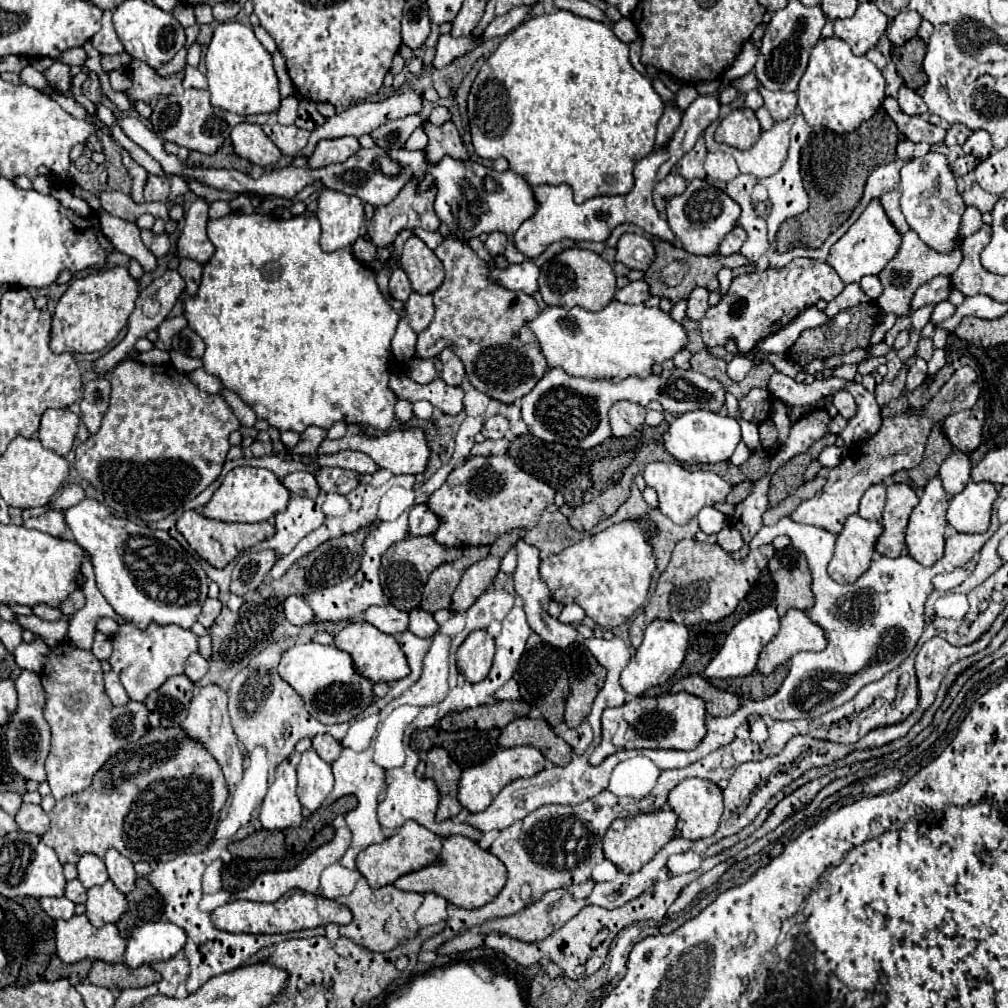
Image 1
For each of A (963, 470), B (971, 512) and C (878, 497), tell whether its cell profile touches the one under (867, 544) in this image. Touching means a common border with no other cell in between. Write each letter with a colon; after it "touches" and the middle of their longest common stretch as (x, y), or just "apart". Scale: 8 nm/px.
A: apart
B: apart
C: touches (867, 519)

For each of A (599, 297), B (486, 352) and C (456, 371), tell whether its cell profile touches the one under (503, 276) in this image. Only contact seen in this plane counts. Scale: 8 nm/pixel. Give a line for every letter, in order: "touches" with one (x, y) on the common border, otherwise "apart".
A: touches (538, 279)
B: touches (504, 285)
C: apart

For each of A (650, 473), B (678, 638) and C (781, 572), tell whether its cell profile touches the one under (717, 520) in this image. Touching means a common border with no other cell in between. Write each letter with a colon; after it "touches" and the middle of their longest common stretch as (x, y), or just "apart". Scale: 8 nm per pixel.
A: touches (703, 507)
B: apart
C: apart

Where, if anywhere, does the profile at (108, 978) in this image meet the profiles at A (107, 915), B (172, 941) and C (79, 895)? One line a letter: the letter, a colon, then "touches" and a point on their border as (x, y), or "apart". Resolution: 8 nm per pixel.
A: apart
B: touches (136, 967)
C: apart

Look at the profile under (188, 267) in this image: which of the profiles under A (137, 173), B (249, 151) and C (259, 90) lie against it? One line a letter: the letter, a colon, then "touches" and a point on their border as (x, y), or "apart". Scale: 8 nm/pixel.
A: apart
B: apart
C: apart

